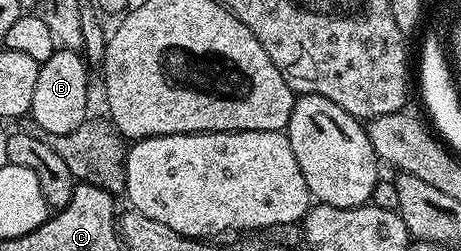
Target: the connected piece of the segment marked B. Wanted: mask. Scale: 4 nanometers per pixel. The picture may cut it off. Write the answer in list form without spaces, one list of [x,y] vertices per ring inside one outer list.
[[[54,49],[53,55],[39,65],[39,81],[35,83],[35,96],[31,99],[29,114],[45,134],[66,134],[87,121],[89,110],[89,70],[78,51]]]

